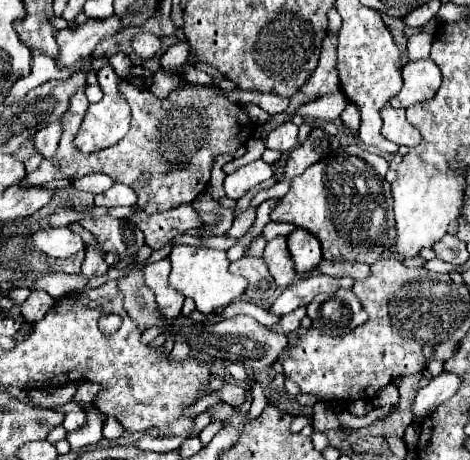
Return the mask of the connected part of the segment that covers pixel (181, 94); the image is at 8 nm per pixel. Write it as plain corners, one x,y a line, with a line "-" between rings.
122,79
118,89
132,109
130,131
114,147
86,155
74,147
74,137
88,107
84,89
86,87
80,87
70,99
68,123
64,123
64,135
56,155
60,165
44,159
36,171
26,175
26,187
44,185
64,177
76,179
88,173
104,173
138,193
136,207
150,215
164,213
180,203
192,203
200,193
204,193
210,183
214,157
226,153
234,155
236,149
246,145
254,135
254,123
250,121
246,105
230,101
220,87
184,83
168,97
160,99
148,87
136,87

